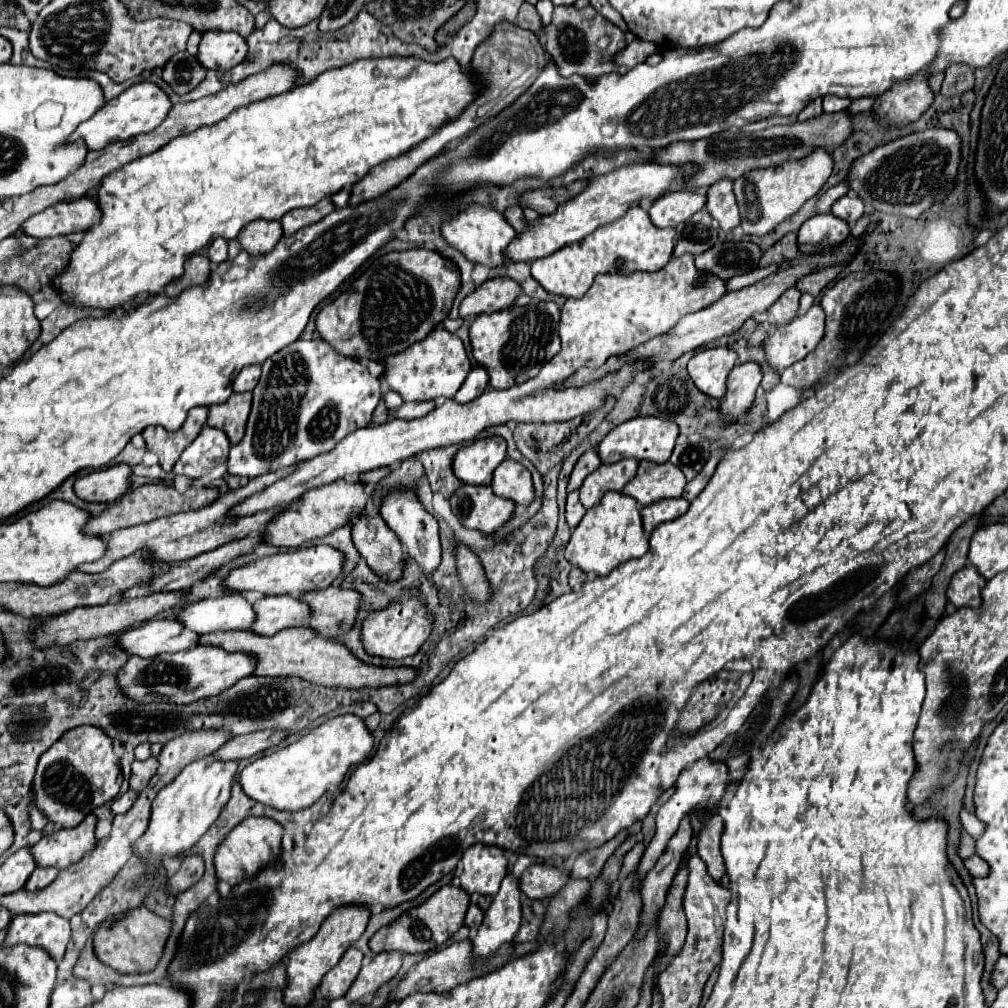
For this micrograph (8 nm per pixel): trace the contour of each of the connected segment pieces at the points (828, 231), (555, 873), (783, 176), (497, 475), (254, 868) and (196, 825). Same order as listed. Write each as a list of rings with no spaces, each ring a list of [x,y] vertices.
[[[815,215],[799,229],[799,251],[803,255],[815,255],[823,249],[841,245],[849,237],[849,225],[835,215]]]
[[[535,863],[527,867],[519,877],[519,889],[529,899],[549,899],[569,881],[569,875],[563,875],[557,867]]]
[[[813,151],[809,159],[801,163],[785,163],[785,167],[767,167],[761,171],[749,171],[735,181],[735,197],[741,211],[741,227],[747,235],[765,235],[773,231],[781,221],[791,217],[807,199],[815,197],[833,169],[833,157],[829,151]]]
[[[503,459],[493,473],[491,481],[493,493],[505,499],[511,499],[517,505],[529,505],[533,499],[533,481],[531,473],[513,459]]]
[[[269,817],[243,819],[217,847],[217,855],[215,855],[215,873],[219,873],[217,879],[227,881],[229,885],[237,885],[245,879],[251,879],[267,863],[273,863],[275,857],[279,857],[281,837],[283,837],[283,827]]]
[[[213,755],[191,761],[167,787],[163,787],[151,807],[151,821],[141,839],[135,843],[137,855],[145,857],[151,865],[159,865],[161,859],[173,857],[197,843],[201,835],[215,823],[221,809],[229,801],[231,783],[237,773],[239,761],[221,761]]]

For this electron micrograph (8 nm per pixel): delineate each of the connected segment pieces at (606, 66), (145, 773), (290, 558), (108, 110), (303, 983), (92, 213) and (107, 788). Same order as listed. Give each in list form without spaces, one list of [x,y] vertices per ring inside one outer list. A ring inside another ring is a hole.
[[[591,5],[577,9],[577,7],[555,7],[553,21],[549,27],[545,27],[547,35],[547,53],[551,55],[553,63],[557,65],[559,73],[569,75],[585,75],[585,79],[597,79],[597,75],[607,73],[625,73],[625,67],[615,65],[615,55],[627,47],[625,35],[619,27],[615,27],[611,21],[601,17]],[[601,35],[611,37],[611,45],[607,49],[599,49],[595,43]]]
[[[151,755],[147,761],[133,761],[129,787],[135,791],[143,791],[145,783],[149,783],[149,779],[155,771],[157,771],[157,757],[155,755]]]
[[[315,545],[315,547],[305,547],[305,549],[299,549],[293,553],[269,555],[265,559],[237,567],[237,569],[229,571],[229,575],[223,579],[223,585],[237,593],[259,591],[263,595],[299,597],[305,591],[329,587],[333,583],[333,579],[341,573],[341,565],[343,565],[341,551],[327,547],[327,545]]]
[[[149,81],[135,83],[129,89],[125,89],[121,95],[117,95],[117,99],[107,101],[105,107],[101,107],[101,111],[97,111],[91,119],[83,121],[77,127],[77,131],[69,137],[69,143],[83,139],[89,151],[99,151],[115,141],[125,141],[139,133],[153,131],[167,117],[169,109],[171,109],[169,97],[155,83],[149,83]]]
[[[353,905],[339,907],[327,917],[327,921],[321,925],[319,933],[311,941],[307,941],[305,945],[299,945],[293,953],[289,953],[287,979],[285,979],[287,985],[285,985],[285,999],[283,999],[285,1005],[291,1005],[291,1007],[311,1005],[313,995],[321,985],[321,979],[329,969],[333,969],[339,963],[341,955],[351,947],[351,943],[355,943],[363,935],[367,921],[369,921],[367,907],[353,907]]]
[[[81,197],[75,201],[57,203],[21,223],[21,231],[35,239],[69,235],[73,231],[85,231],[101,219],[101,211],[93,199]]]
[[[83,725],[67,731],[39,759],[33,791],[37,809],[61,827],[79,825],[95,807],[117,797],[123,775],[119,757],[113,753],[113,741],[105,731],[93,725]]]

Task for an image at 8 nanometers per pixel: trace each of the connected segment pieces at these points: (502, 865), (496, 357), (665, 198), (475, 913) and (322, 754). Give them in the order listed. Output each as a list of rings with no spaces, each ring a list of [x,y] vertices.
[[[473,843],[461,859],[461,887],[467,893],[495,895],[507,873],[505,851],[497,845]]]
[[[533,301],[525,307],[509,307],[491,315],[477,315],[469,327],[471,353],[487,369],[493,389],[509,389],[535,377],[553,355],[559,353],[559,307],[553,301]]]
[[[669,191],[669,195],[661,195],[649,209],[649,217],[657,227],[677,227],[679,223],[687,221],[691,215],[695,215],[701,207],[705,207],[705,195],[693,193],[693,191]]]
[[[469,905],[469,911],[467,911],[467,917],[465,917],[465,925],[475,931],[483,921],[483,911],[479,909],[479,905]]]
[[[341,715],[319,725],[289,747],[249,763],[237,775],[237,781],[245,795],[263,805],[281,811],[299,811],[313,805],[329,785],[339,785],[353,765],[359,765],[369,757],[371,749],[373,735],[367,731],[363,719],[355,715]]]

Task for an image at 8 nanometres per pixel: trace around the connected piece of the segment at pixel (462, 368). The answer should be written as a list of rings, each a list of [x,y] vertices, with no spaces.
[[[435,327],[425,339],[413,343],[403,353],[383,357],[381,363],[385,367],[383,377],[387,387],[397,391],[405,401],[429,401],[437,397],[445,397],[445,399],[453,397],[471,369],[461,339],[445,331],[443,327]]]

